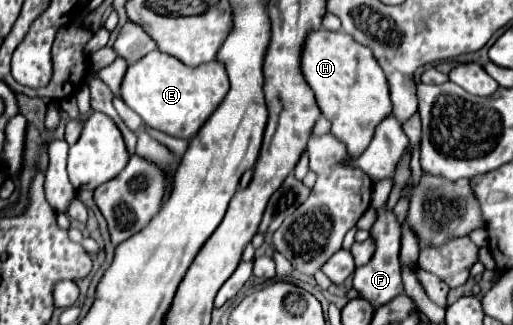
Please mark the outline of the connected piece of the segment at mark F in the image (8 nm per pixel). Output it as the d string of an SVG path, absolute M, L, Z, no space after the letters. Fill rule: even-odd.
M381 208L377 222L371 228L371 236L375 238L377 250L373 258L365 264L359 266L353 274L353 288L361 292L361 298L369 300L373 308L379 308L387 302L391 302L395 296L403 294L403 284L401 284L401 268L399 268L399 238L401 238L401 224L395 220L395 214Z

